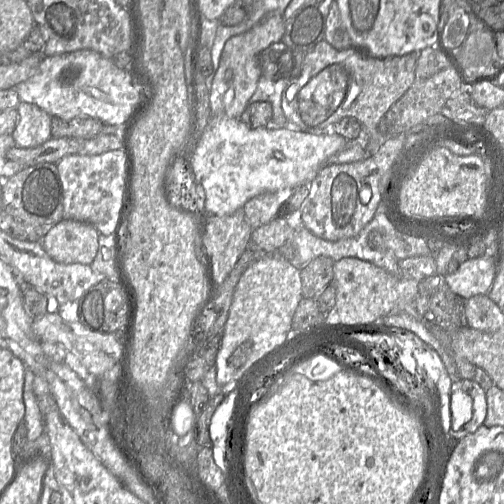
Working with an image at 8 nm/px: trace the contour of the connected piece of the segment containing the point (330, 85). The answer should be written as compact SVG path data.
M326 40L319 42L305 55L301 73L289 80L282 91L281 107L288 126L282 129L300 130L316 135L336 134L334 125L342 118L351 116L359 120L363 136L371 137L372 132L380 132L381 121L391 106L412 86L419 53L410 53L384 59L374 58L355 47L337 50Z

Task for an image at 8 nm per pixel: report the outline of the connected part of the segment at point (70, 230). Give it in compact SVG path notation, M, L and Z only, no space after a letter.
M63 219L49 230L41 245L56 262L91 265L99 250L99 235L90 223Z

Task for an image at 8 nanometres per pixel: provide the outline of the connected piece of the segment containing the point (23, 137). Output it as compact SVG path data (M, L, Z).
M20 102L16 107L18 122L12 134L18 148L34 148L51 136L51 116L38 106Z

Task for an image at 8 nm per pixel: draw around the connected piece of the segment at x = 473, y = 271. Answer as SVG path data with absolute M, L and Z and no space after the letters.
M495 256L469 258L459 264L458 269L444 276L445 282L452 292L468 299L475 295L487 294L497 273Z

